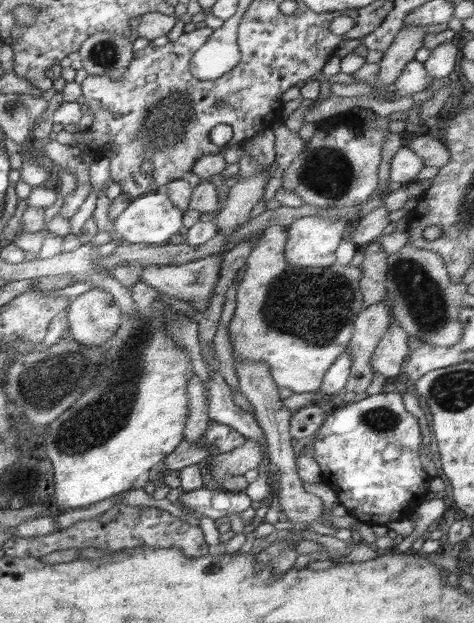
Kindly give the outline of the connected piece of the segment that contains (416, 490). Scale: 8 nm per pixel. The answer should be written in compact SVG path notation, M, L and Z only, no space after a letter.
M399 390L374 396L363 395L349 404L343 403L327 416L310 443L315 451L312 457L321 469L322 482L334 490L339 505L345 507L357 521L370 525L399 521L407 518L423 500L427 501L423 494L431 494L427 488L429 476L421 468L419 460L421 428L417 418L405 410Z

